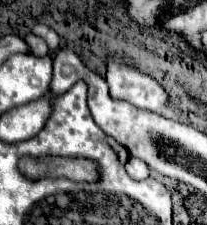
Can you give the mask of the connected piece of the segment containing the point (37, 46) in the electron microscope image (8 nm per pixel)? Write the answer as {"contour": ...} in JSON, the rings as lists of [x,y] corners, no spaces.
{"contour":[[[27,35],[25,41],[27,41],[27,45],[29,45],[29,53],[31,53],[31,55],[35,55],[35,57],[45,57],[45,55],[49,53],[45,41],[41,41],[39,37],[35,37],[35,35]]]}

